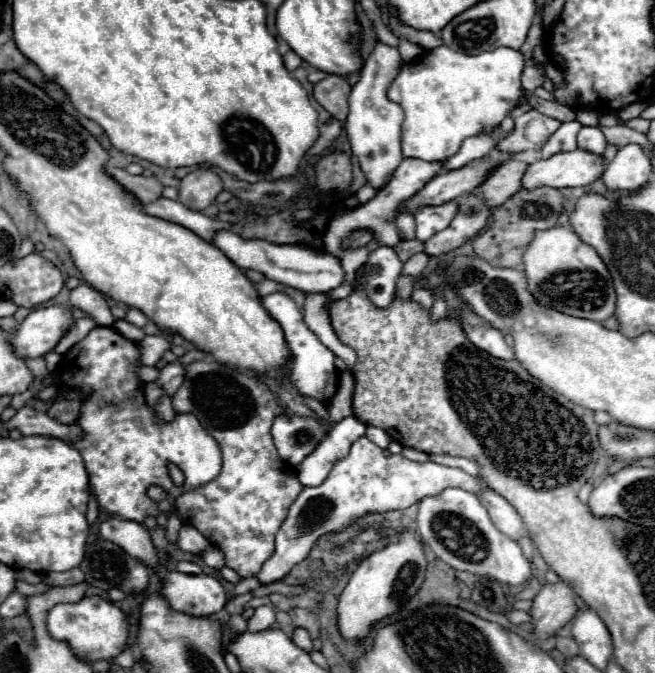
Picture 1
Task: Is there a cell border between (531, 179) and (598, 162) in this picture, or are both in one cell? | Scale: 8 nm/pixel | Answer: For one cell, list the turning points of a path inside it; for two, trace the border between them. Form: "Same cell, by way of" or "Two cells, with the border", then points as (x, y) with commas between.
Same cell, by way of (577, 166)

